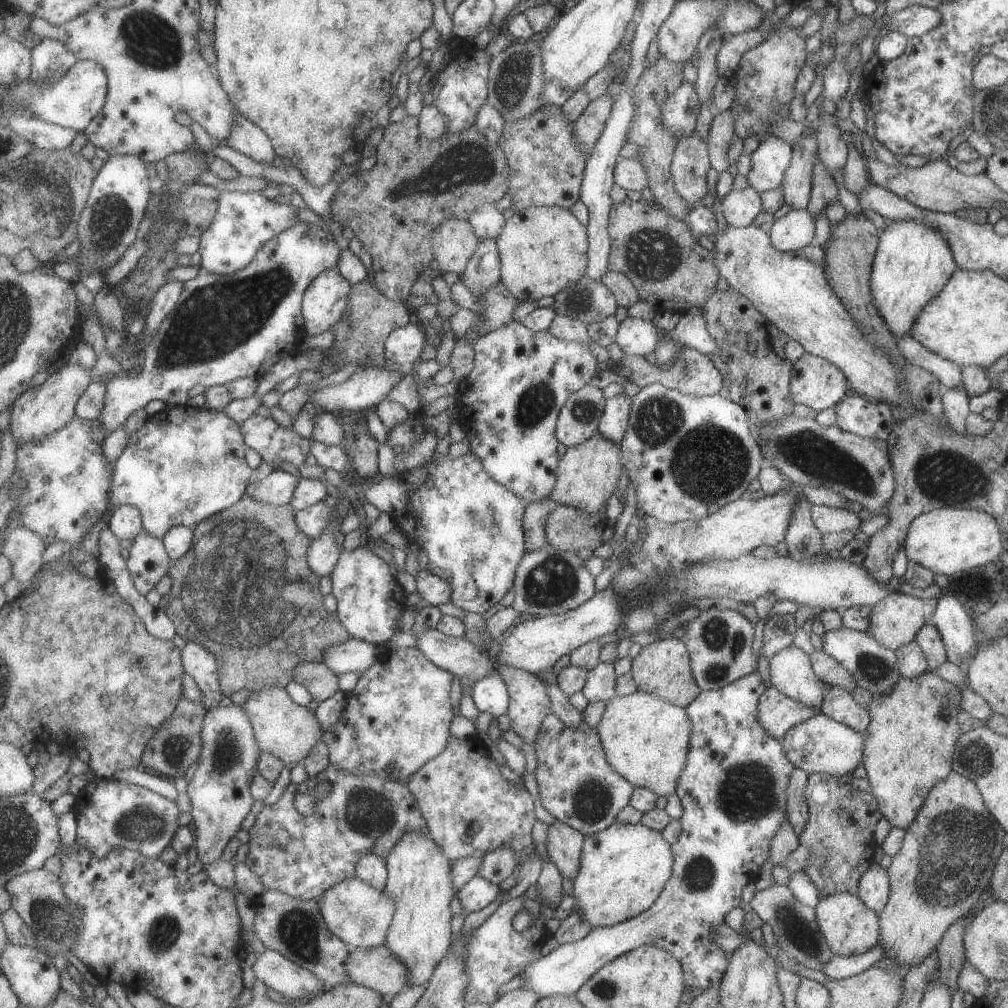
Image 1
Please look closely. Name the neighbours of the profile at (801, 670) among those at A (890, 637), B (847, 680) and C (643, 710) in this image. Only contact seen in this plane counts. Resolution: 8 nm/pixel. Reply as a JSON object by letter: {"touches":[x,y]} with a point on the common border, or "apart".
{"A":"apart","B":{"touches":[812,670]},"C":"apart"}

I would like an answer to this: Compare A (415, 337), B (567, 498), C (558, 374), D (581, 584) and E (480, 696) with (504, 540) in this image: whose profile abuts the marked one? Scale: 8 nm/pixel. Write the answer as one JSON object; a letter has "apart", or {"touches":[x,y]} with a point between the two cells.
{"A":"apart","B":"apart","C":{"touches":[494,480]},"D":{"touches":[515,568]},"E":"apart"}

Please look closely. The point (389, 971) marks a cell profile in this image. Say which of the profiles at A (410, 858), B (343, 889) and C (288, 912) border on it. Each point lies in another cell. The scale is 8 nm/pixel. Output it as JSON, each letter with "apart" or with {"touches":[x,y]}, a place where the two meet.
{"A":{"touches":[400,961]},"B":{"touches":[368,947]},"C":{"touches":[347,964]}}

